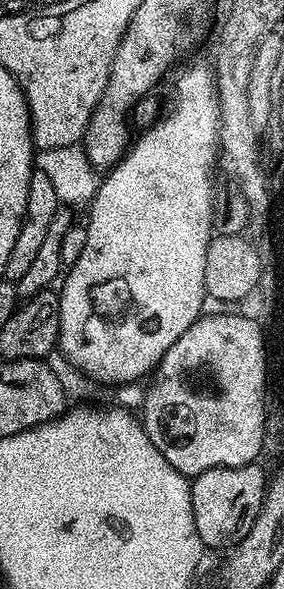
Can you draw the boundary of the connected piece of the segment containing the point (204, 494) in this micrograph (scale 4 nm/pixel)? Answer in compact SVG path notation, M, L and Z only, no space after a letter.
M254 463L239 467L211 467L192 478L189 490L195 531L206 550L232 550L251 531L261 505L265 502L267 488L267 473L265 477L259 466Z

